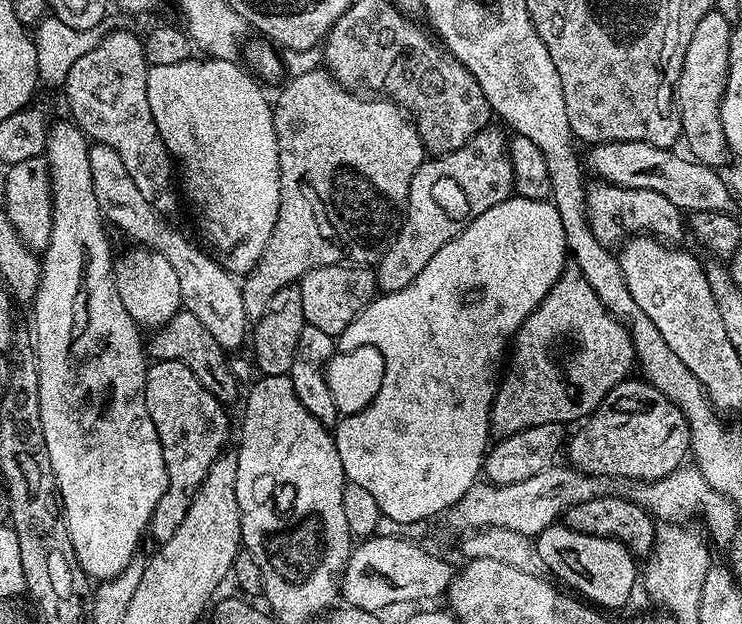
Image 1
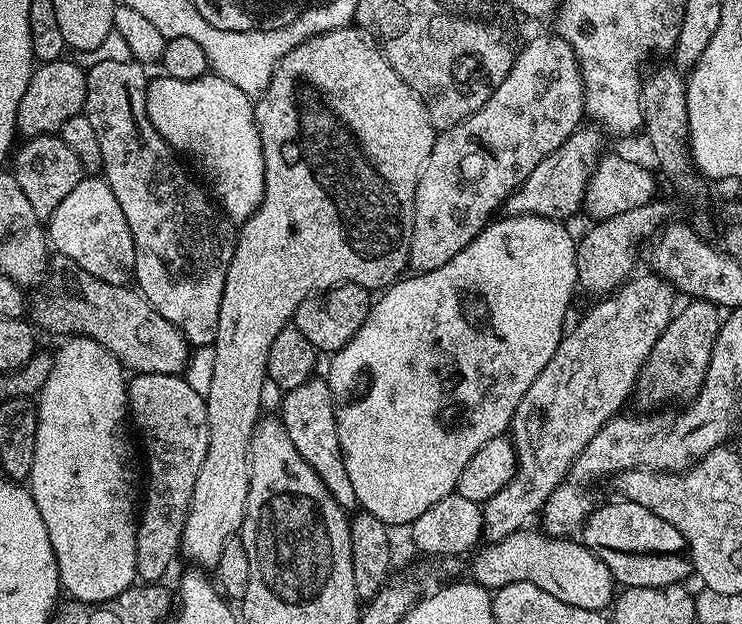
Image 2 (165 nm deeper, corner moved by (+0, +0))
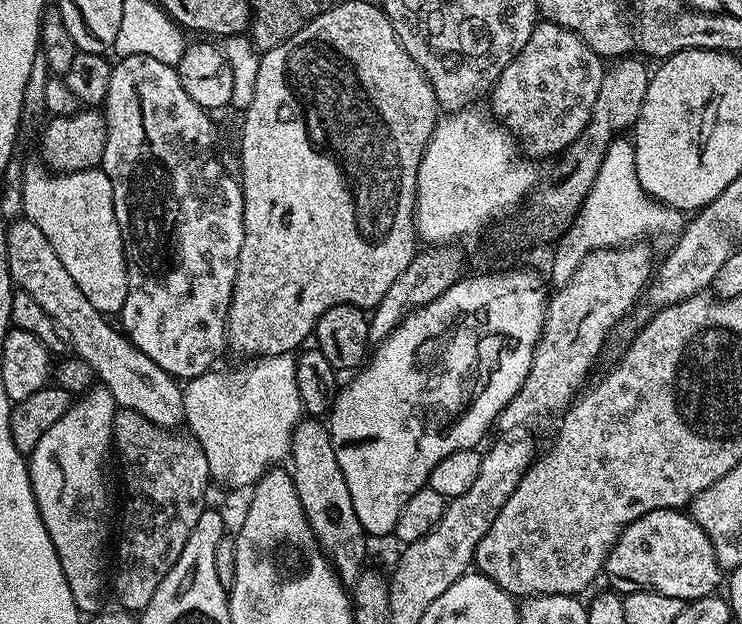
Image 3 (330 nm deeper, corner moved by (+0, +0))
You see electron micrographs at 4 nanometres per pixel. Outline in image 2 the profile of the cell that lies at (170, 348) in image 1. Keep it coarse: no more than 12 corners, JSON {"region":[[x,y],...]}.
{"region":[[51,257],[68,296],[30,316],[60,338],[83,333],[133,373],[178,376],[188,340],[139,289],[103,284]]}

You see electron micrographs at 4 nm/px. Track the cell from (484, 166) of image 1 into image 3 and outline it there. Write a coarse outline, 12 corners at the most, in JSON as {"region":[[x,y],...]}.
{"region":[[537,23],[490,111],[529,157],[586,130],[605,67]]}

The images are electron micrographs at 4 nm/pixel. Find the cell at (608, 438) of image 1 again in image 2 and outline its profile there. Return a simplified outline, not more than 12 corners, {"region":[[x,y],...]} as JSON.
{"region":[[687,301],[636,379],[648,406],[693,400],[722,312]]}

